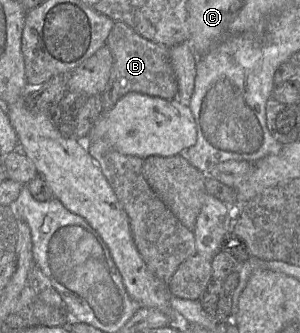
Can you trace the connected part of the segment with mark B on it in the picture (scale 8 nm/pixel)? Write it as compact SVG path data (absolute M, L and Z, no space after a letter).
M115 22L106 45L111 51L113 65L108 84L101 94L103 111L111 109L120 98L130 92L166 100L177 97L178 85L170 63L169 48L145 39L123 22Z

